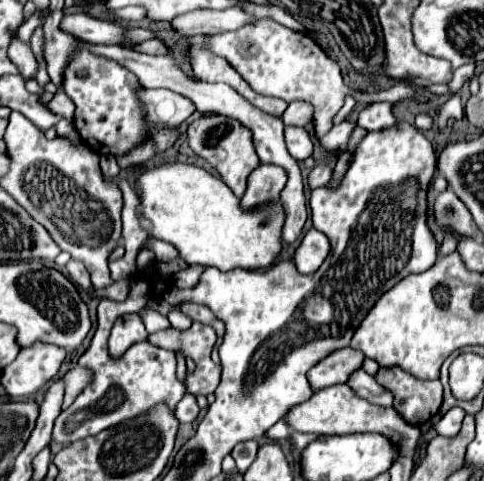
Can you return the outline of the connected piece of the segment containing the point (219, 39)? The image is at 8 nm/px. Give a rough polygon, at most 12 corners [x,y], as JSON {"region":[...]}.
{"region":[[272,19],[210,35],[258,95],[312,103],[316,137],[346,97],[396,103],[410,83],[352,91],[312,37]]}

